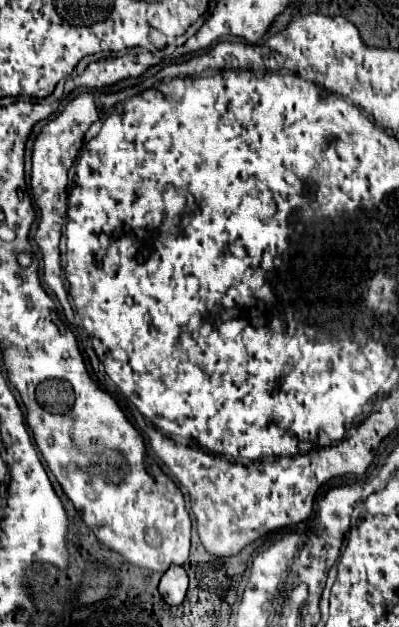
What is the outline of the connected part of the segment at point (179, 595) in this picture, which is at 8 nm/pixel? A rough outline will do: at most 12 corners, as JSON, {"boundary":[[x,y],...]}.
{"boundary":[[171,566],[159,592],[169,606],[179,606],[187,592],[187,574]]}

